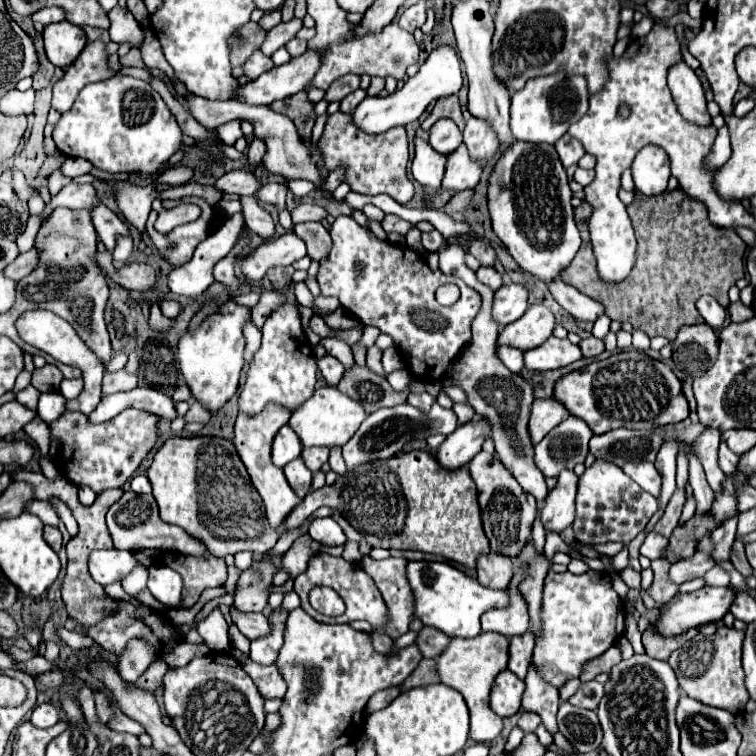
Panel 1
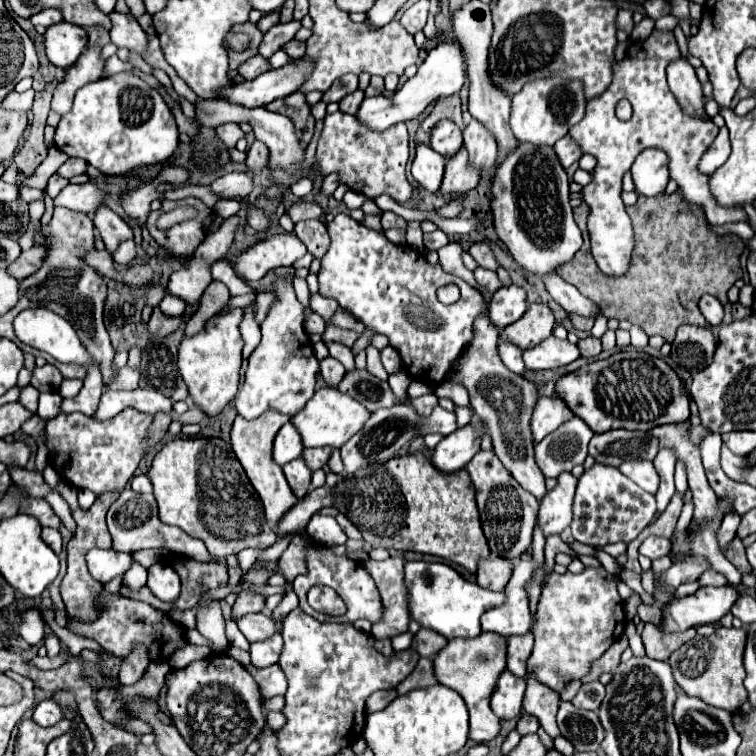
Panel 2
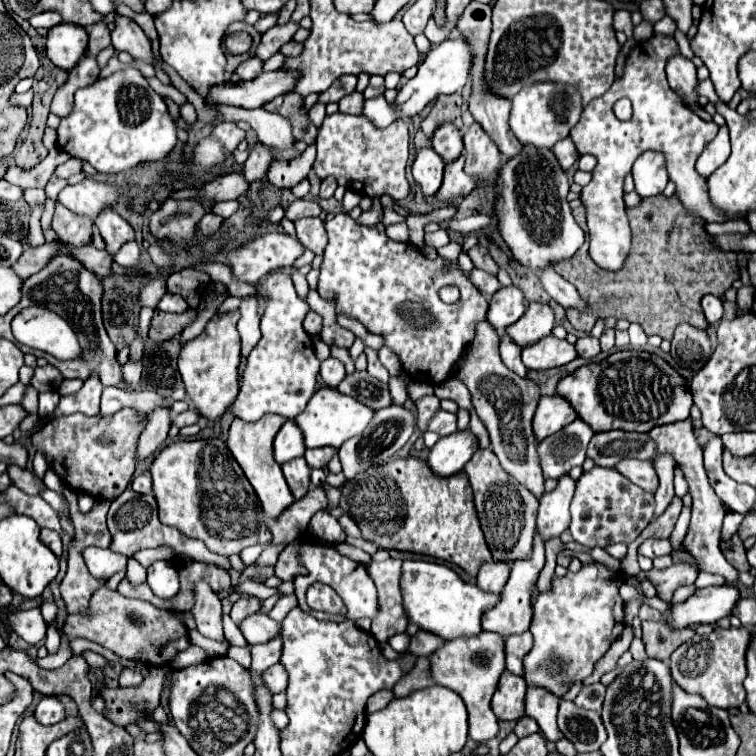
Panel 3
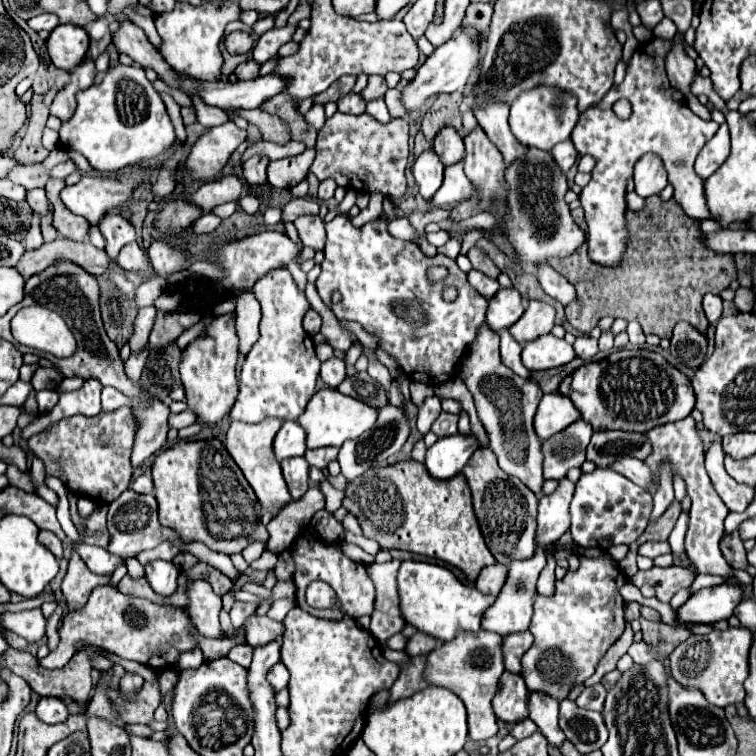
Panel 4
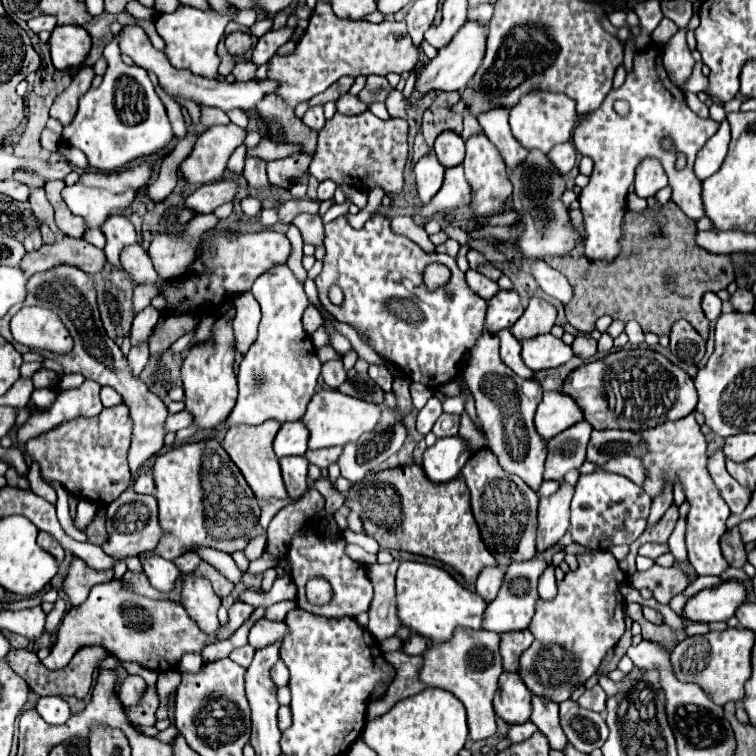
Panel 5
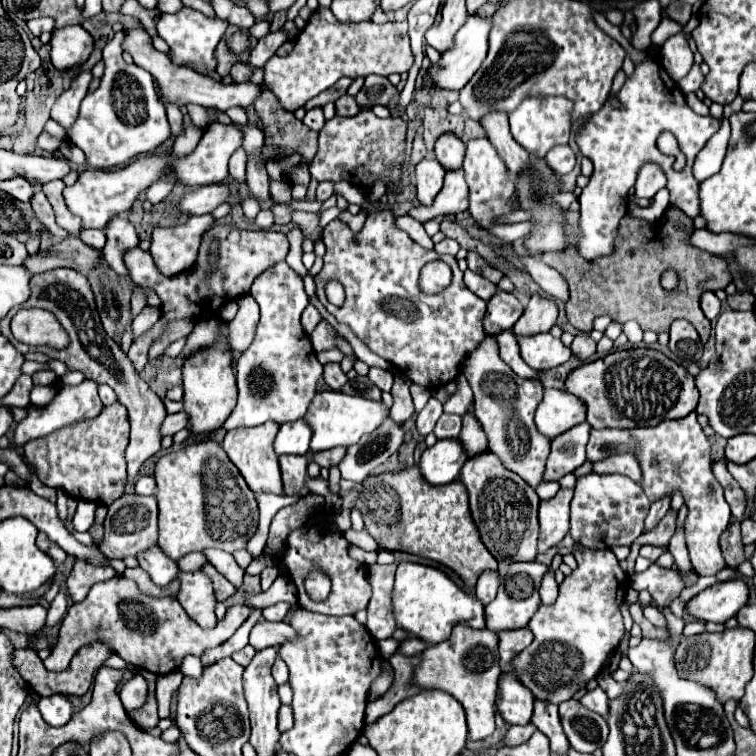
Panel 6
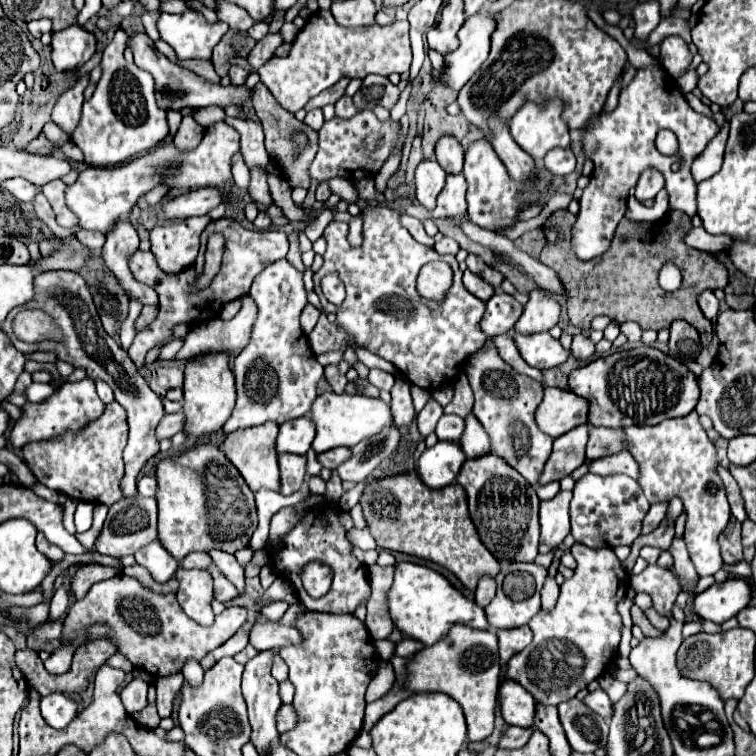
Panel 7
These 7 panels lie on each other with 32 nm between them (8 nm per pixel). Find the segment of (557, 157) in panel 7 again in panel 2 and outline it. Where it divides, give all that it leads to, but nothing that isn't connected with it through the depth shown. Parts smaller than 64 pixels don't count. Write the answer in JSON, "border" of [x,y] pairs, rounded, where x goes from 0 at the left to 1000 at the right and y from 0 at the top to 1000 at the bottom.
{"border":[[[754,180],[741,183],[741,185],[733,190],[733,201],[735,201],[735,206],[738,206],[738,212],[741,212],[741,217],[743,217],[746,222],[754,222],[754,220],[757,220],[759,214],[765,214],[767,206],[770,206],[765,190],[762,190]]]}

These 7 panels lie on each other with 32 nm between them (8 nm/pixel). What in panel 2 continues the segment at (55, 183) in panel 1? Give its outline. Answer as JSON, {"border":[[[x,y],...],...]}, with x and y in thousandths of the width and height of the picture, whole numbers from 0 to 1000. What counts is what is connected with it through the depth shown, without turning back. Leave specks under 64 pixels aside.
{"border":[[[71,229],[63,238],[61,246],[61,255],[63,258],[70,258],[71,253],[81,253],[85,247],[87,247],[91,242],[91,238],[87,235],[82,235],[75,229]]]}

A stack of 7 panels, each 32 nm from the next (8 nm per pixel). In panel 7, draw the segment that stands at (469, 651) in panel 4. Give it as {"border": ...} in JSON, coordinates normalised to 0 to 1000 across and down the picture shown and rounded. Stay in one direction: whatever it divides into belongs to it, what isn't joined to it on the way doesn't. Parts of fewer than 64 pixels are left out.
{"border":[[[603,825],[582,849],[558,857],[537,878],[534,910],[542,915],[585,915],[598,921],[614,939],[622,981],[640,979],[653,966],[653,939],[661,905],[659,847],[648,833],[624,833]]]}

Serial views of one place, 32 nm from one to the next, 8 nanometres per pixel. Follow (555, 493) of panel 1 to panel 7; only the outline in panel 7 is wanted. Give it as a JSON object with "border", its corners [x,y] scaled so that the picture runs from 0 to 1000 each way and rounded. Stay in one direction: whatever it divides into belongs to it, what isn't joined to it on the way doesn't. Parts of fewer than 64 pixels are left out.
{"border":[[[738,651],[735,659],[725,664],[714,664],[714,733],[725,733],[743,720],[743,714],[754,706],[754,685],[751,667],[757,661],[757,651]]]}

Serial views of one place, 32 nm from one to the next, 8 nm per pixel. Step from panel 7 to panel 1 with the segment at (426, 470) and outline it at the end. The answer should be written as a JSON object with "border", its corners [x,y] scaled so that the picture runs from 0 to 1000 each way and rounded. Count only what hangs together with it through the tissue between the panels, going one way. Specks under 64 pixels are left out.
{"border":[[[635,556],[630,561],[619,558],[614,563],[606,563],[603,571],[598,571],[579,590],[574,606],[585,619],[606,622],[608,616],[619,614],[638,595],[638,585],[646,574],[648,574],[648,563],[643,556]]]}

